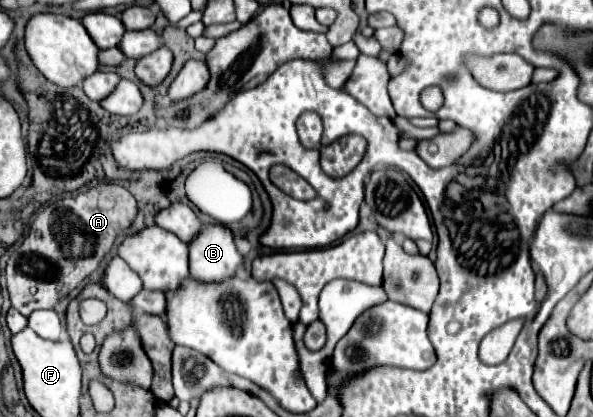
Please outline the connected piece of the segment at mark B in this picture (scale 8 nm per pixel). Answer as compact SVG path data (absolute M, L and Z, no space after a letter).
M207 224L189 242L189 274L201 282L221 282L235 276L243 264L233 234L221 224Z

